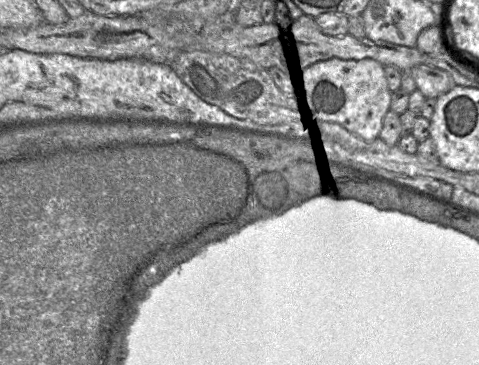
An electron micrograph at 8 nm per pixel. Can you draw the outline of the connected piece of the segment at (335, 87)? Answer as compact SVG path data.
M331 58L309 68L299 80L300 107L325 122L339 125L365 141L380 135L383 120L390 110L391 94L385 67L373 60Z

